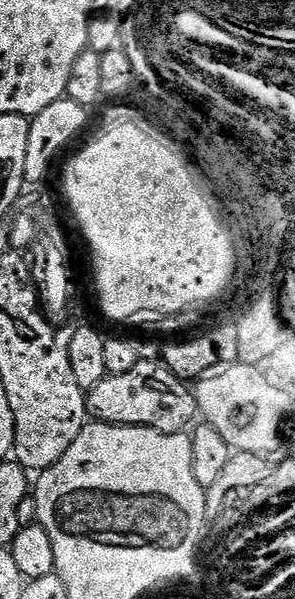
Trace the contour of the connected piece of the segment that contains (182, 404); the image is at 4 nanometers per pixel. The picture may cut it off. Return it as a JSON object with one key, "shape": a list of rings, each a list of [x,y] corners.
{"shape":[[[141,359],[125,375],[108,375],[97,387],[86,390],[87,412],[104,425],[128,425],[158,433],[181,433],[197,417],[192,386],[169,371],[162,360]]]}

